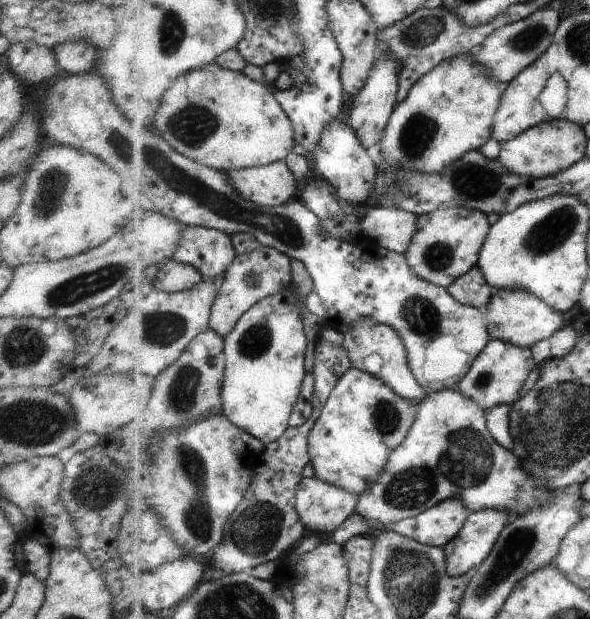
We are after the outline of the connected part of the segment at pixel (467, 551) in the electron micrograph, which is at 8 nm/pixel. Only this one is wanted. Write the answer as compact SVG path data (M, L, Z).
M504 510L474 511L465 529L445 547L449 558L449 574L468 574L490 557L497 546L509 518Z

